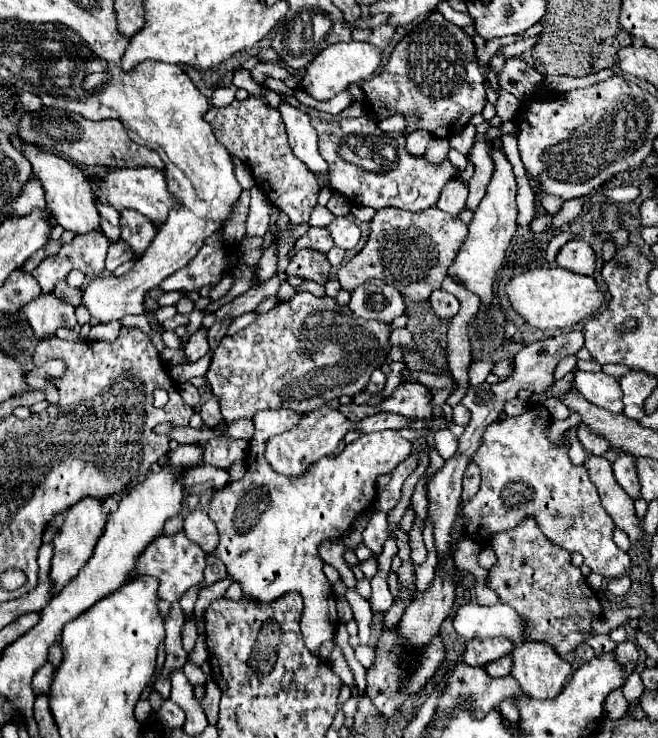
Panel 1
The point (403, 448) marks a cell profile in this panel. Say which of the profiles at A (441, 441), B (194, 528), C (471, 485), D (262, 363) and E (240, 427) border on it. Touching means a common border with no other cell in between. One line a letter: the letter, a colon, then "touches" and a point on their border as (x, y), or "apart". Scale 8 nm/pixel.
A: apart
B: touches (215, 527)
C: apart
D: touches (277, 409)
E: touches (254, 429)

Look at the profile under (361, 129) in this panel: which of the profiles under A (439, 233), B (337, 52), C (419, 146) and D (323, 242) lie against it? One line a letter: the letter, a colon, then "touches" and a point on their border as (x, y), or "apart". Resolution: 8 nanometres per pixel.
A: touches (406, 209)
B: apart
C: touches (410, 153)
D: apart

